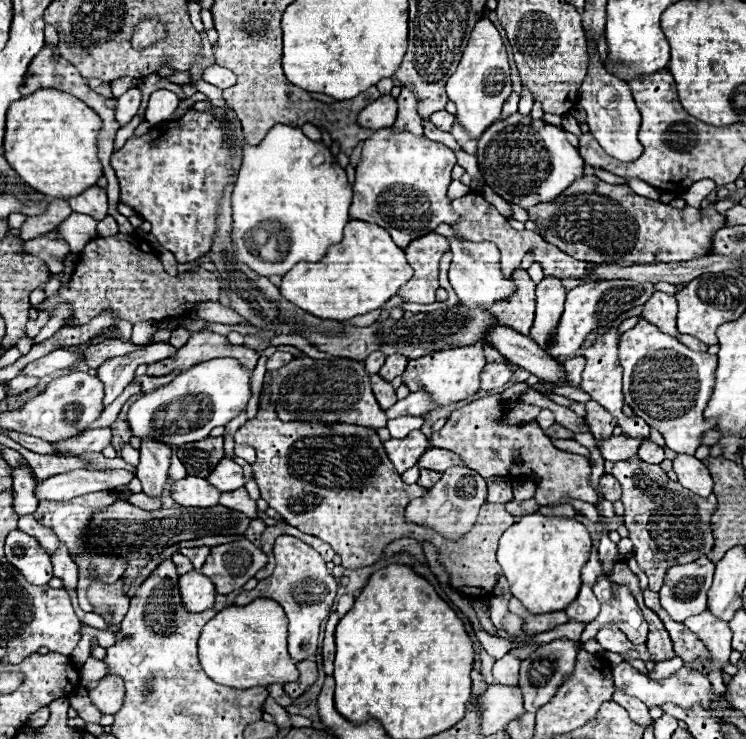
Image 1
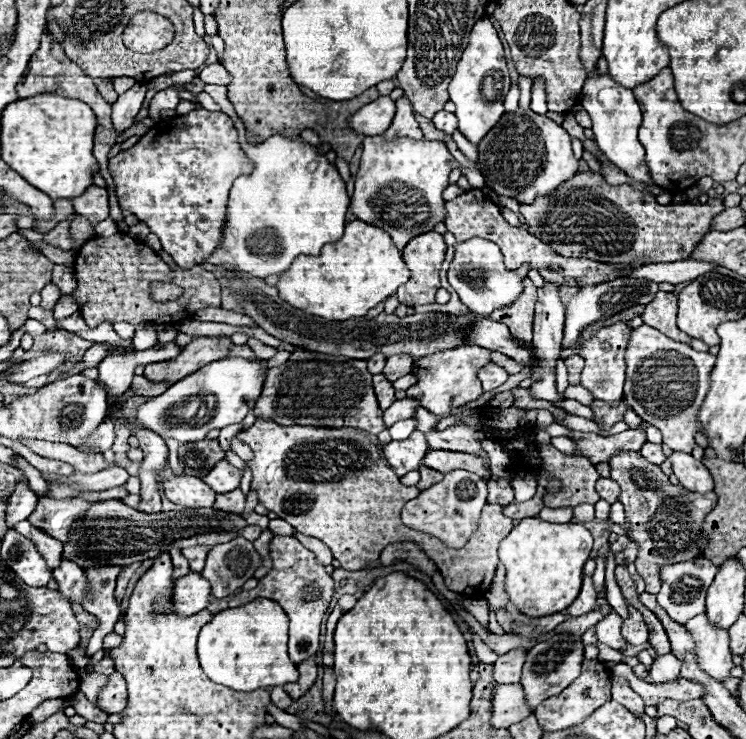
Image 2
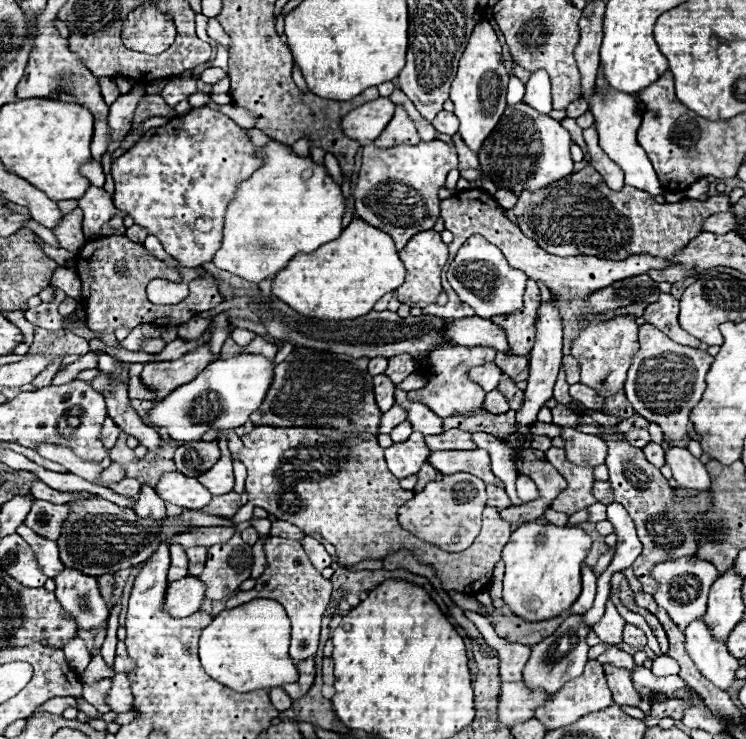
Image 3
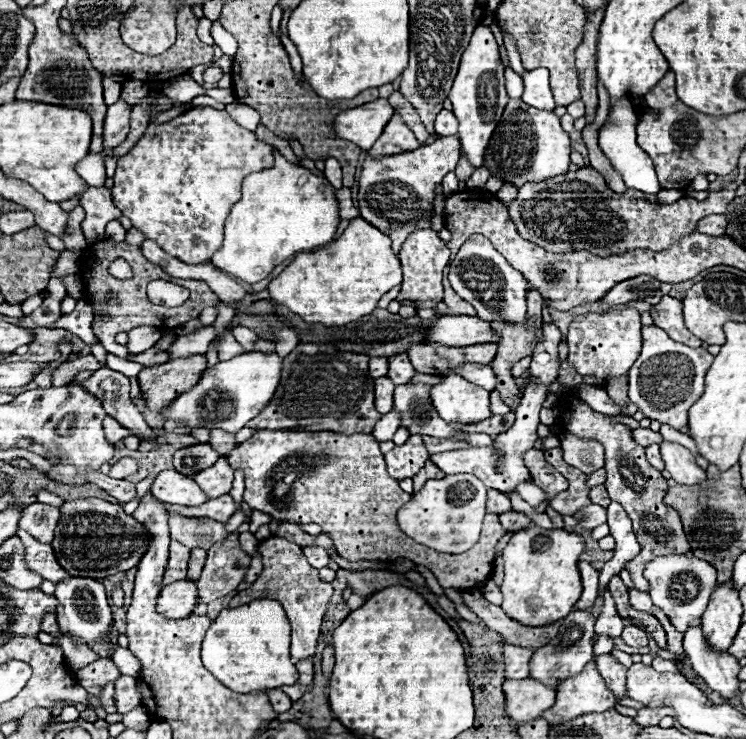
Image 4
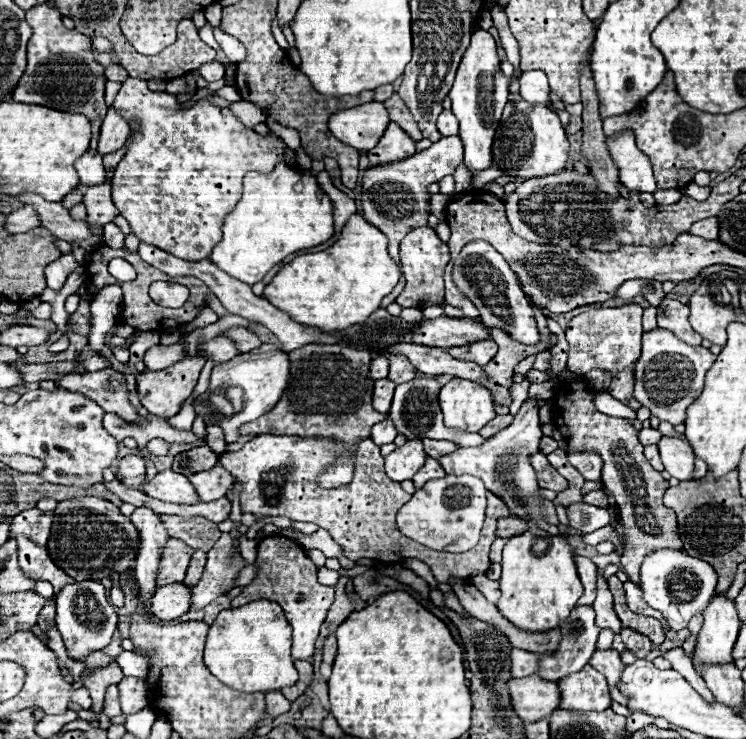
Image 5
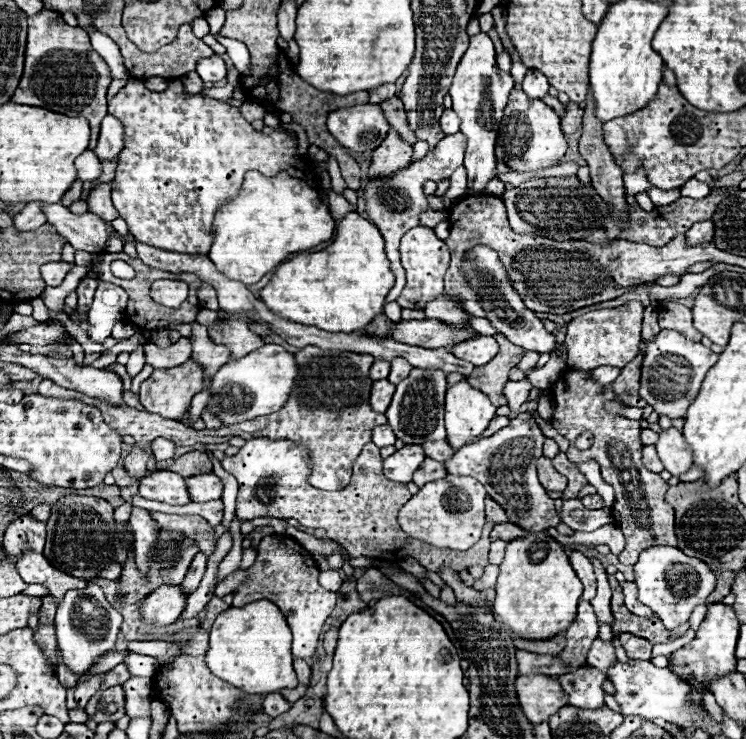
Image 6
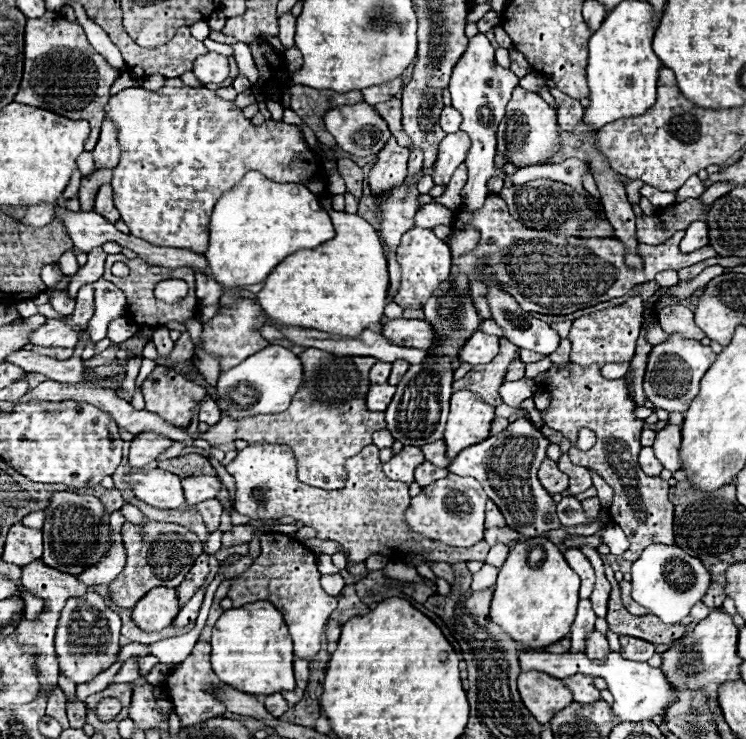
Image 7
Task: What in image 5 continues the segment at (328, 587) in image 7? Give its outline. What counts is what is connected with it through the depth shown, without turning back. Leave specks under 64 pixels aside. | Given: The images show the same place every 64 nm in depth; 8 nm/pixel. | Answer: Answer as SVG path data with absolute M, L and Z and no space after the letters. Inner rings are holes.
M322 566L320 570L318 570L318 580L320 580L320 584L324 584L324 586L336 586L336 582L338 582L338 572L336 570L330 570L330 568L326 568L326 566Z

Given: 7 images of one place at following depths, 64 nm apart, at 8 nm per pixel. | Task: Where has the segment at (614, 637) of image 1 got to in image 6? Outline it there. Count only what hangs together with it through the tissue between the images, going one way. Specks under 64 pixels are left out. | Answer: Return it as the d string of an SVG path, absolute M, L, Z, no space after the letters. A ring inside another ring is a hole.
M592 558L592 564L594 564L594 570L596 570L596 578L598 578L598 592L592 600L592 606L594 606L594 612L598 616L598 622L600 624L612 624L614 618L612 618L612 612L610 612L610 598L612 598L612 590L608 586L608 580L606 580L606 572L602 568L602 564Z

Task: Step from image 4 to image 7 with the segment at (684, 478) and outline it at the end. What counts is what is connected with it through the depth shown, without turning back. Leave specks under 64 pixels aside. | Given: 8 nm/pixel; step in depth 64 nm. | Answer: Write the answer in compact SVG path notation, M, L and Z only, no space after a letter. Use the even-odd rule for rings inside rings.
M668 424L664 426L654 440L654 452L656 458L662 462L662 466L670 472L682 470L682 456L680 456L680 446L682 446L682 434L680 426Z

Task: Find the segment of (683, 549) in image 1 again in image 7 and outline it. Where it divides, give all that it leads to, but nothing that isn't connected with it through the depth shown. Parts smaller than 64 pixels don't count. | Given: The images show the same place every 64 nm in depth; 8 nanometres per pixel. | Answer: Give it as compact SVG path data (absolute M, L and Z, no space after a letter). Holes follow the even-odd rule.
M564 364L548 372L548 394L550 408L542 414L544 422L562 432L564 438L576 442L576 436L582 428L596 432L596 444L590 450L570 448L568 456L574 464L584 468L598 470L598 474L614 488L614 502L610 506L612 522L618 524L630 540L630 548L622 554L624 560L636 562L642 550L650 544L674 544L674 506L668 500L668 482L662 478L652 478L640 470L638 452L640 452L640 430L644 420L636 418L632 410L636 404L630 400L624 378L606 380L600 376L602 366L578 366Z

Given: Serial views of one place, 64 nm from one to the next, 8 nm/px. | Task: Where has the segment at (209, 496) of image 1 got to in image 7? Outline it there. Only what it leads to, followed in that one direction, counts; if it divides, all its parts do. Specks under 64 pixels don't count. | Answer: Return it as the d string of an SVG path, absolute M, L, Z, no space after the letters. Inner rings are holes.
M160 468L154 470L130 470L126 474L128 488L136 494L138 500L168 510L168 508L180 508L186 504L184 490L182 490L182 478L170 472L164 472Z

